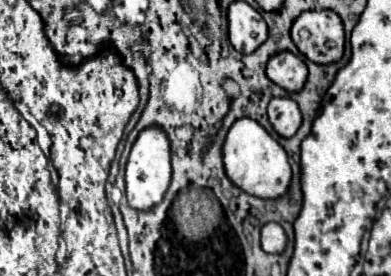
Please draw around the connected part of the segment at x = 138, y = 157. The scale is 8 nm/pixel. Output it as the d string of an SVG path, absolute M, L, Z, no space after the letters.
M158 125L142 129L132 145L128 165L126 165L126 197L134 209L150 209L162 201L166 189L170 187L172 165L170 165L170 139L166 131Z

